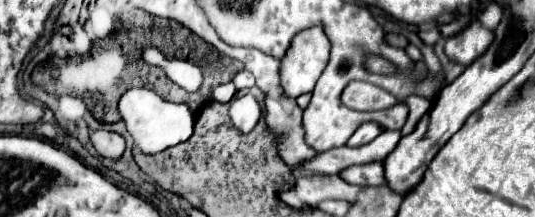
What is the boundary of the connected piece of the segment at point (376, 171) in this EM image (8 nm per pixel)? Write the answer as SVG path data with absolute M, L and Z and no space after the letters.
M371 161L365 165L351 165L343 169L339 177L351 185L381 185L385 182L384 163Z

